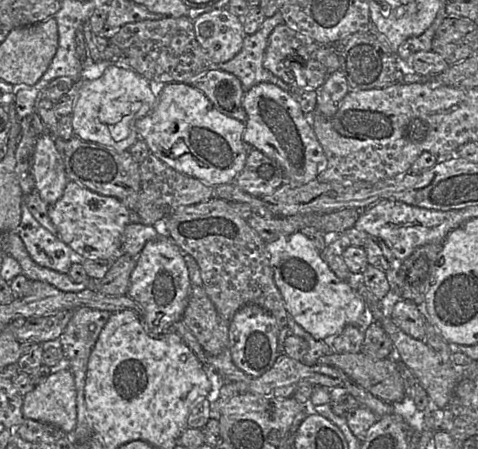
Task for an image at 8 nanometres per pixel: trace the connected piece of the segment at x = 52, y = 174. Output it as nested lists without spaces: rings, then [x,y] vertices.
[[[48,133],[36,139],[33,176],[35,189],[48,206],[62,197],[69,179],[66,175],[63,156]]]

